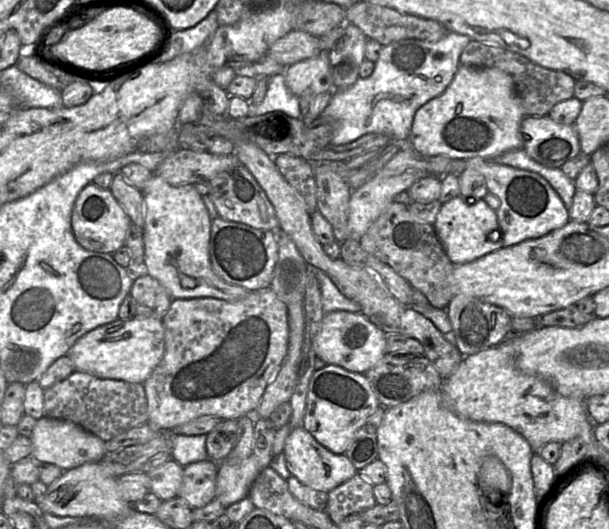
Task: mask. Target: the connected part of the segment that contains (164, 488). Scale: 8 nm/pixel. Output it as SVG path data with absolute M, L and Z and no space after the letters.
M170 459L152 469L147 474L150 478L150 492L162 501L178 497L183 482L183 467Z

